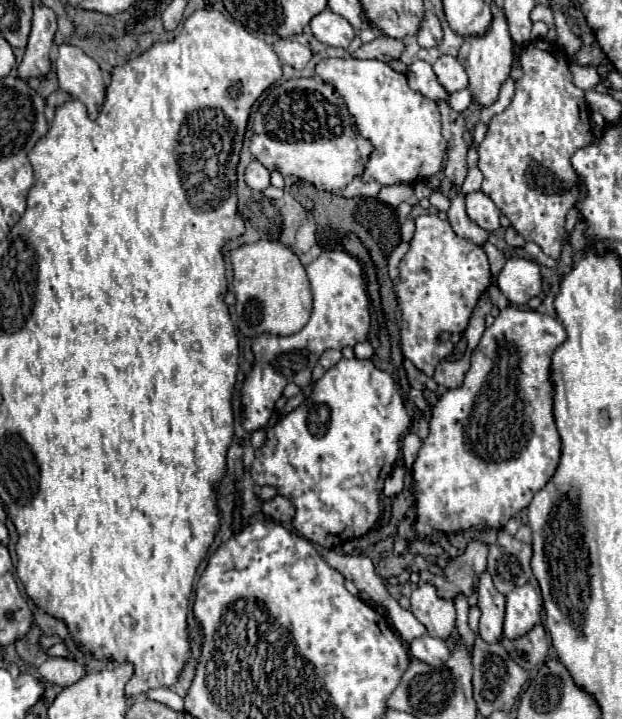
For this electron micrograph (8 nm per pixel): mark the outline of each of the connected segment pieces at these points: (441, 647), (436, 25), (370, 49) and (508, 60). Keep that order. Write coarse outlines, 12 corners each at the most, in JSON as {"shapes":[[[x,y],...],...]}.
{"shapes":[[[431,635],[413,639],[409,651],[433,667],[451,657],[447,643]],[[427,11],[417,41],[437,47],[443,29],[433,11]],[[377,37],[351,57],[393,61],[405,51],[399,39]],[[505,13],[469,35],[457,59],[481,107],[491,105],[513,63]]]}

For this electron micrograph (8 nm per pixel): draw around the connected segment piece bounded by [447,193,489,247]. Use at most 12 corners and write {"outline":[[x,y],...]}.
{"outline":[[465,195],[451,199],[447,211],[453,231],[483,247],[489,233],[465,211]]}

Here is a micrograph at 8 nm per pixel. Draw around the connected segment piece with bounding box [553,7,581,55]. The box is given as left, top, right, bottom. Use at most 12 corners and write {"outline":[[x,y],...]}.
{"outline":[[553,7],[557,45],[575,55],[581,39],[569,29],[563,11]]}

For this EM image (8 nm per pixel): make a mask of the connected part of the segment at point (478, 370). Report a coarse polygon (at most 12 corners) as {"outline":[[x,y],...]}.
{"outline":[[507,307],[413,463],[417,535],[503,527],[561,457],[549,315]]}

